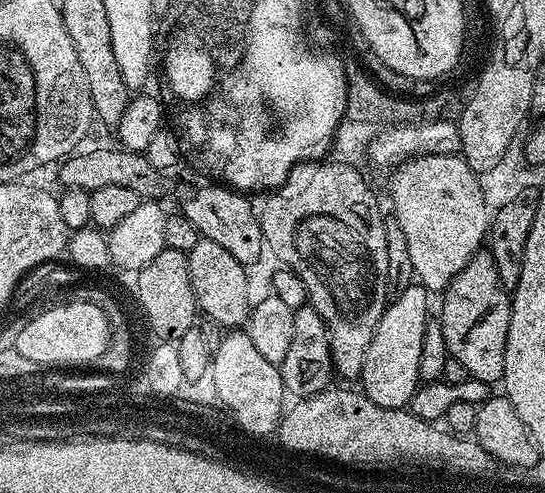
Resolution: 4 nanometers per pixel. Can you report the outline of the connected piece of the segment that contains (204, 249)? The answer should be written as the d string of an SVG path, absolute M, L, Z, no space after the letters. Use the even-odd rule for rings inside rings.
M199 238L188 254L188 270L199 313L205 319L218 323L223 330L241 329L247 323L252 307L250 280L246 277L247 265L236 262L236 258L232 258L224 246Z

